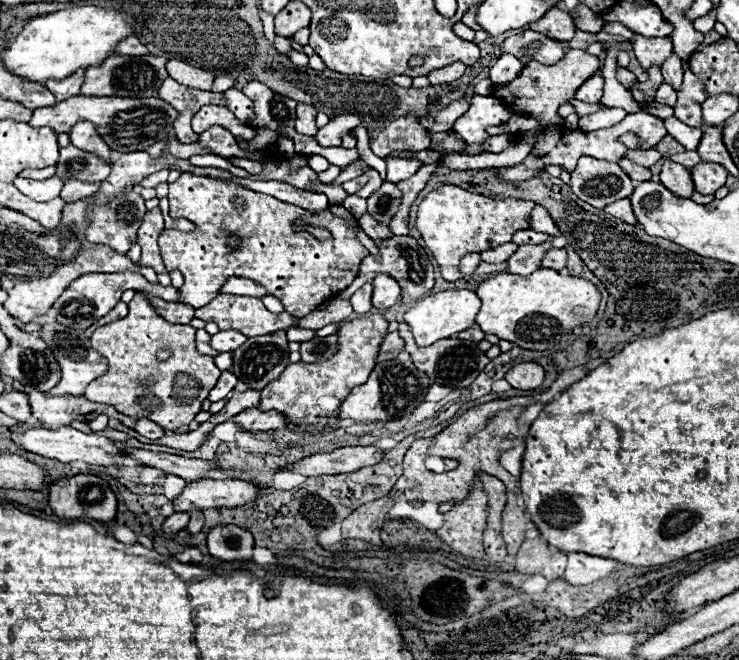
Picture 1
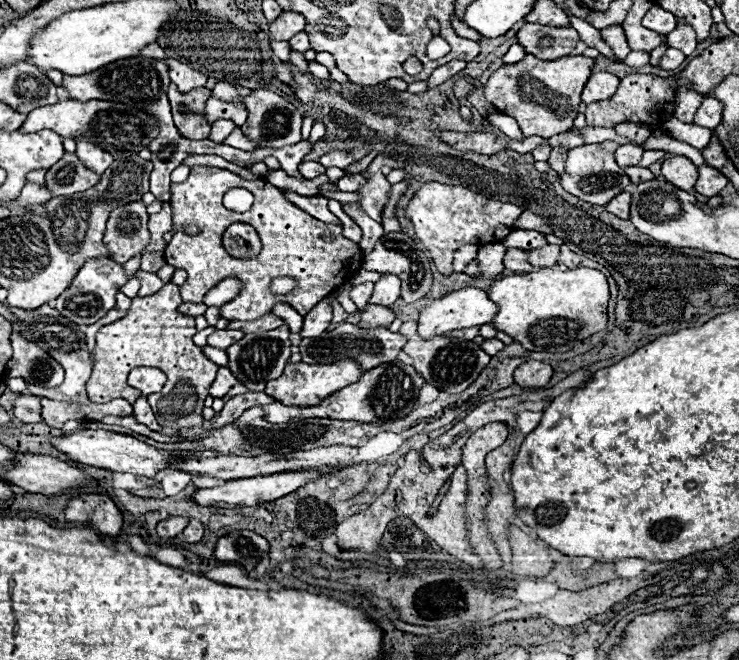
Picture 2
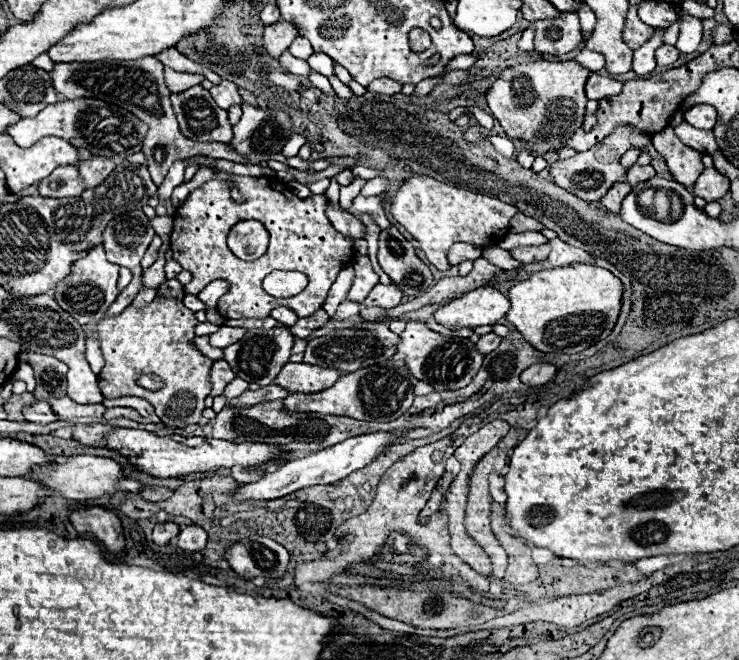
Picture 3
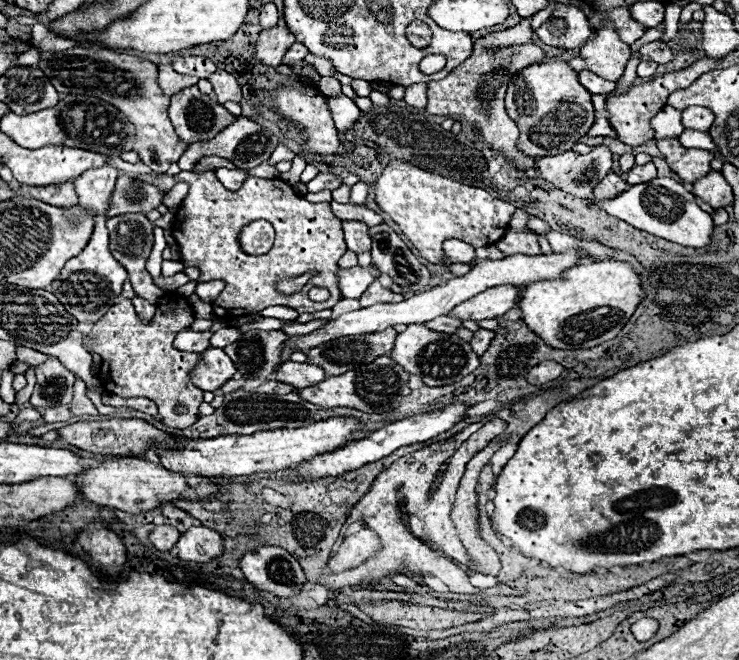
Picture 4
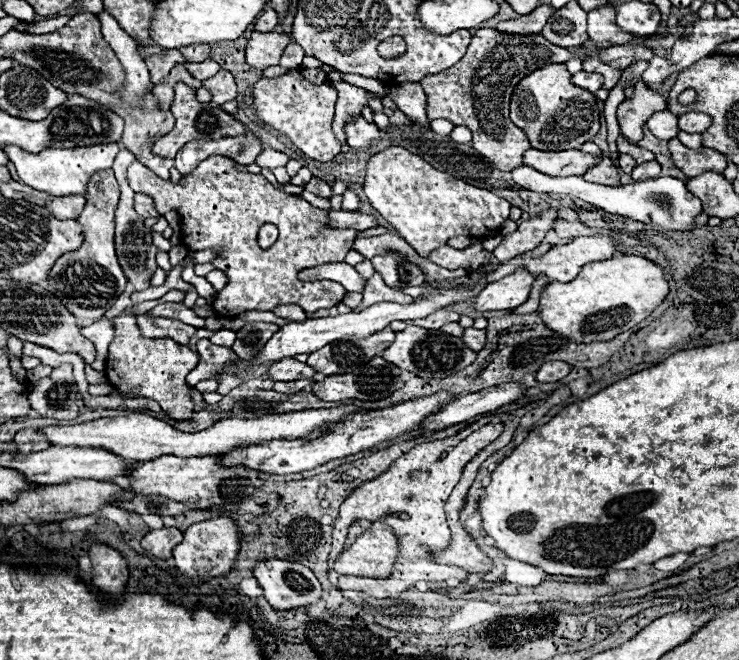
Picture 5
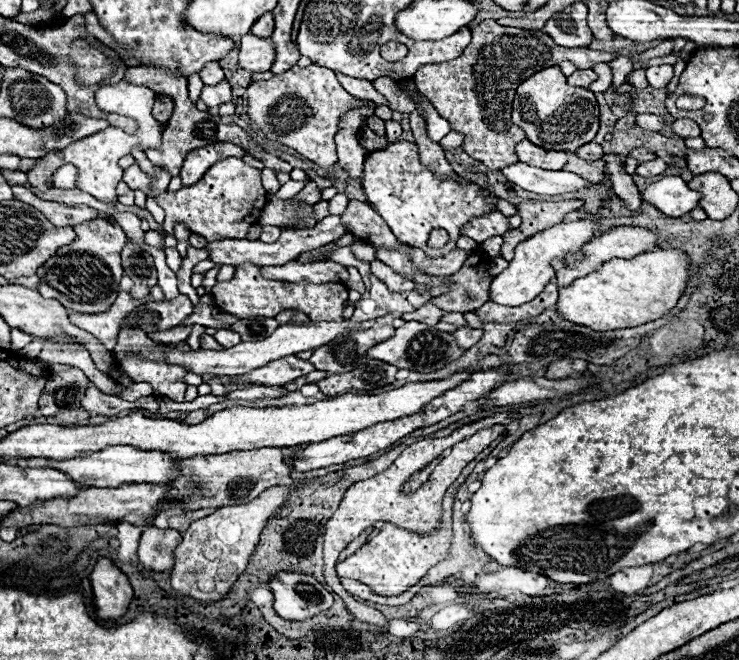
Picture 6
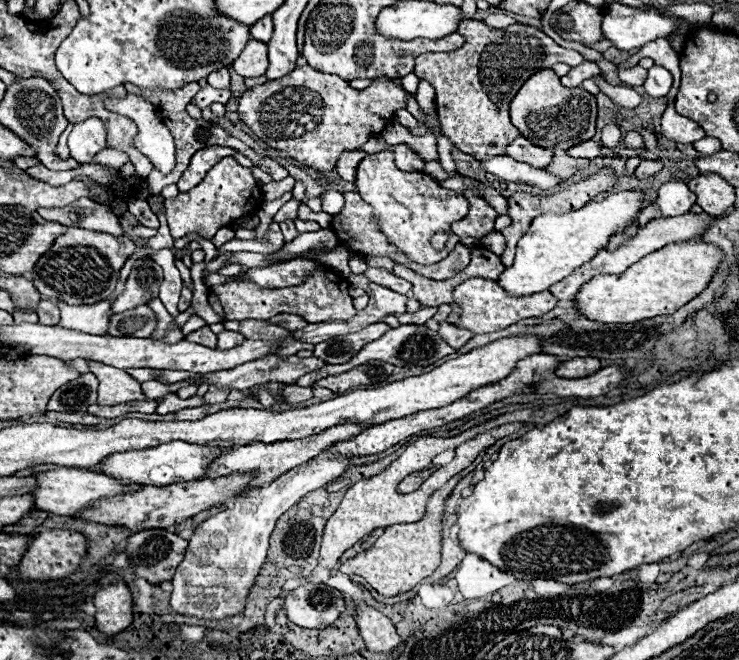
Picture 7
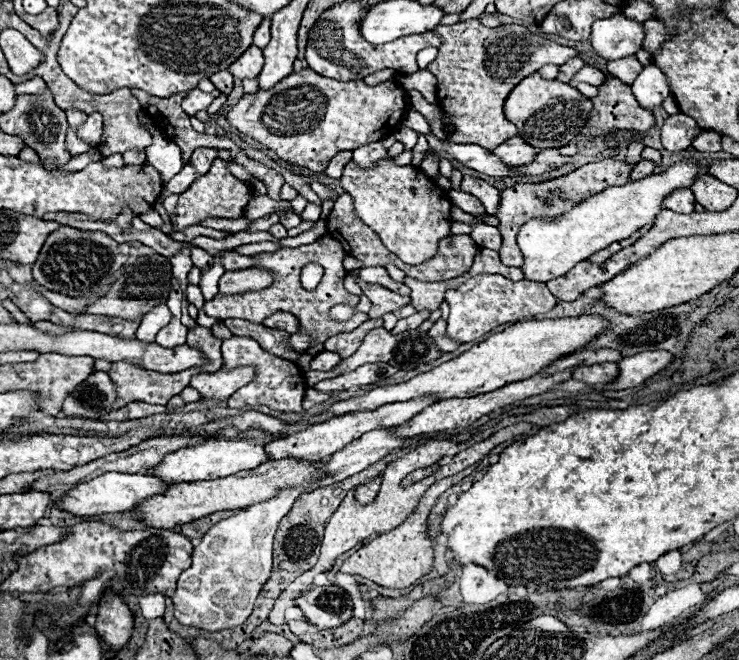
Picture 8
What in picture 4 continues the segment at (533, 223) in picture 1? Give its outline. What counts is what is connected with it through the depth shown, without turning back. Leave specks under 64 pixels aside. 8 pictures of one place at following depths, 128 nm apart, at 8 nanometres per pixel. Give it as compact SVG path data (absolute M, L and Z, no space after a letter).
M516 210L514 216L512 216L512 220L510 220L510 230L512 232L526 232L528 218L530 218L530 214L526 214L524 210Z

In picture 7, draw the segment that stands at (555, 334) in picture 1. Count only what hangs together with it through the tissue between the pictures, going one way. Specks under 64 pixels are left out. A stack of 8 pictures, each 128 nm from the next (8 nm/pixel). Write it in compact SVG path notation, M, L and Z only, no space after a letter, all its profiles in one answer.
M674 242L644 256L622 274L594 276L580 288L574 302L584 316L606 324L628 324L650 316L662 316L662 312L676 312L708 286L722 256L722 250L712 244Z

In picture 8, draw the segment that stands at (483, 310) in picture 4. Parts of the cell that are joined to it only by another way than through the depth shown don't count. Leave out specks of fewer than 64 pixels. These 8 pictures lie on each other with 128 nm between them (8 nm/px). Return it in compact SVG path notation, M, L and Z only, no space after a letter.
M692 160L678 162L670 166L664 174L652 174L624 186L606 188L604 192L592 196L590 200L584 200L582 204L574 206L570 212L562 216L556 216L554 220L544 218L528 220L518 234L518 246L524 256L522 264L524 278L548 282L552 278L564 276L578 262L608 248L612 242L626 240L642 226L652 224L658 212L662 210L662 200L676 188L690 188L694 184L696 172L698 166Z

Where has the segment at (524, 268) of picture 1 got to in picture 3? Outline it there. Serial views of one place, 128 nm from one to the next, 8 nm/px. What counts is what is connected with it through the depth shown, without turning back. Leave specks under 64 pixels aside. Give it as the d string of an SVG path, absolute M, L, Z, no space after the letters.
M488 248L488 250L482 252L482 256L486 260L490 260L494 266L502 268L502 270L506 270L506 268L522 268L522 264L518 260L514 260L508 250L502 250L502 248Z

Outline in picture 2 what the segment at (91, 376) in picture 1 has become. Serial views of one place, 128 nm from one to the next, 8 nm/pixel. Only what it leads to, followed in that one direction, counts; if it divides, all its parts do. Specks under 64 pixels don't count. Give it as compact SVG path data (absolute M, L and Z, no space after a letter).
M48 304L36 308L36 310L20 310L20 308L10 308L16 316L18 316L18 326L14 326L26 340L30 342L36 342L40 348L48 350L50 356L54 356L54 360L58 360L68 376L68 380L64 380L58 388L46 389L42 386L36 386L36 384L28 384L26 393L40 397L54 398L54 400L68 400L68 402L80 402L80 404L86 404L88 398L86 398L86 382L90 378L90 372L92 372L92 362L90 362L90 352L88 352L88 346L86 346L86 338L84 334L80 332L80 328L66 320L66 316L62 316L58 310L50 308Z

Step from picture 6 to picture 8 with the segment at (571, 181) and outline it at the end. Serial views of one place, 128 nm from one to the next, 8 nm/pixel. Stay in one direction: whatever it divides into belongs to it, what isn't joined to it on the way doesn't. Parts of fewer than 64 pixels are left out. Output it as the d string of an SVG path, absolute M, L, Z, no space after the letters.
M444 140L444 144L446 144L446 148L444 148L446 154L450 154L458 162L462 162L464 166L470 166L482 174L504 176L504 178L520 176L518 172L514 172L512 166L506 166L502 160L498 160L498 156L494 156L486 148L480 148L476 144L452 144L448 140Z

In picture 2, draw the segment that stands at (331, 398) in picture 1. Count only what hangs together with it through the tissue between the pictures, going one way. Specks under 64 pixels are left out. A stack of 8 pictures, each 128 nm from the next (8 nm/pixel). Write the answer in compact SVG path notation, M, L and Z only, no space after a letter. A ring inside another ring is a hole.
M368 304L362 310L362 320L360 320L358 326L362 326L362 328L378 328L378 326L384 326L384 328L388 328L394 320L396 320L396 316L394 316L392 310L378 308L374 304ZM338 360L334 364L304 364L304 362L292 364L288 362L280 378L266 382L264 392L272 396L276 402L302 404L302 408L306 408L306 406L320 404L324 396L330 396L330 392L338 392L338 388L344 388L346 384L352 384L354 380L358 380L358 376L362 376L362 368L354 360Z

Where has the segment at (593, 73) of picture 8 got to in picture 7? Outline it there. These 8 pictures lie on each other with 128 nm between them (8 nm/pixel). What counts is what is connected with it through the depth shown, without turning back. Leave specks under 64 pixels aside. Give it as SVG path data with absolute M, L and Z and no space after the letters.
M594 76L594 80L598 80L598 86L600 90L620 108L624 110L634 110L638 104L640 104L640 94L636 90L632 90L630 86L612 86L608 84L602 76Z

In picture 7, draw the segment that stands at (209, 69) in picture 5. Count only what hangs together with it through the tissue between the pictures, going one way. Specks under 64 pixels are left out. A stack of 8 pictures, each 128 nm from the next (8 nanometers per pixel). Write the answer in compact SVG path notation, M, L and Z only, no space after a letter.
M220 68L218 72L210 72L210 76L206 76L208 84L214 88L228 88L230 86L230 74L228 68Z

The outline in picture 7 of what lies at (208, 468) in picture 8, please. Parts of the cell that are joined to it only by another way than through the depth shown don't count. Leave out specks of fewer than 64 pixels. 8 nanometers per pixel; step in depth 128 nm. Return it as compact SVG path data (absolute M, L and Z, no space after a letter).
M170 442L170 444L162 444L162 446L156 446L156 448L144 448L144 450L126 450L126 452L112 452L110 456L106 456L104 460L100 460L100 464L96 466L96 468L90 468L90 470L96 470L96 472L106 472L106 476L110 476L110 478L114 478L114 480L122 480L124 484L148 484L148 486L170 486L170 484L176 484L176 482L188 482L188 480L198 480L202 474L204 474L204 470L206 470L206 466L216 458L216 456L220 456L224 450L222 448L206 448L206 446L196 446L196 444L188 444L188 442Z

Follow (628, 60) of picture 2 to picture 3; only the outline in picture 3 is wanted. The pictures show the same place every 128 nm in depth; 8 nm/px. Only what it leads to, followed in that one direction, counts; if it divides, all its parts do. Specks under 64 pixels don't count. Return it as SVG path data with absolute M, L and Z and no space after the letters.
M657 28L652 38L634 52L634 62L632 62L632 70L640 76L650 74L657 66L655 61L655 50L663 44L663 35L665 29Z

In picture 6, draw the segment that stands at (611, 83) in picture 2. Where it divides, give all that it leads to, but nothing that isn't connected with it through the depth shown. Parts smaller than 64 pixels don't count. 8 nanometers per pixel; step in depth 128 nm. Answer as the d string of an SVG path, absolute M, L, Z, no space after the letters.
M576 70L572 76L568 76L568 84L572 86L580 86L580 88L588 88L598 76L592 70Z

